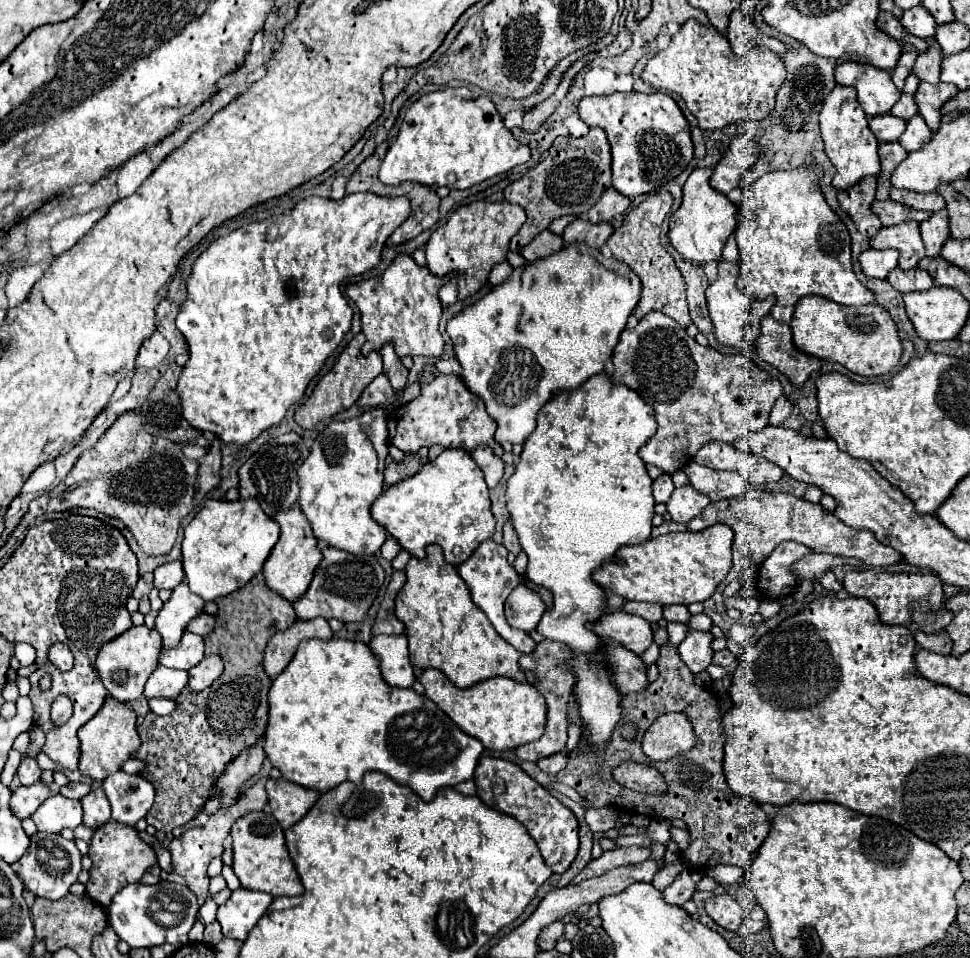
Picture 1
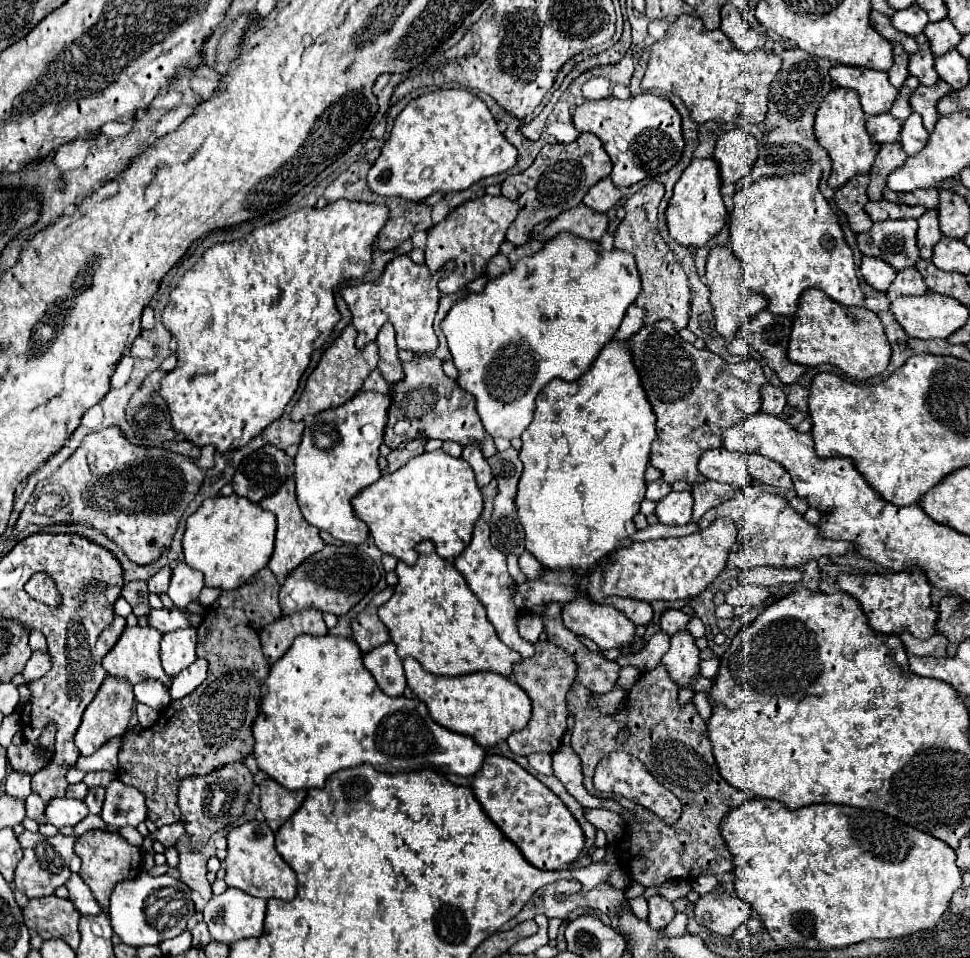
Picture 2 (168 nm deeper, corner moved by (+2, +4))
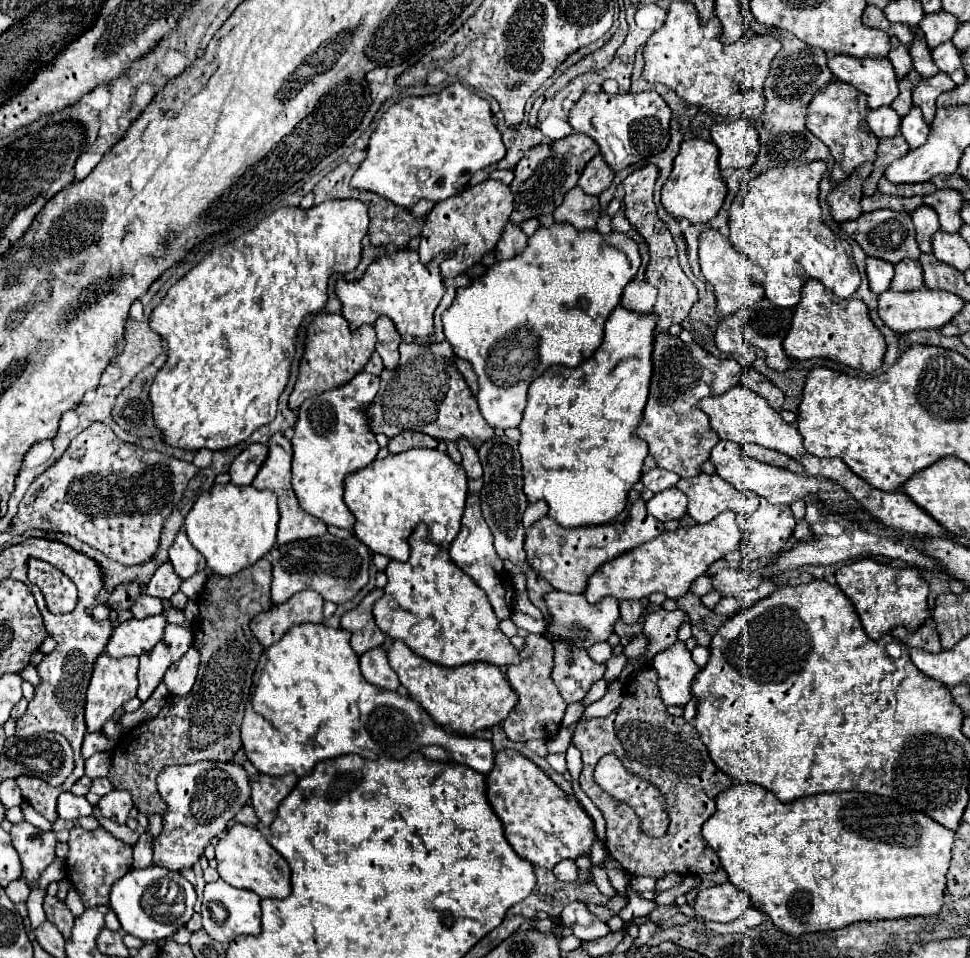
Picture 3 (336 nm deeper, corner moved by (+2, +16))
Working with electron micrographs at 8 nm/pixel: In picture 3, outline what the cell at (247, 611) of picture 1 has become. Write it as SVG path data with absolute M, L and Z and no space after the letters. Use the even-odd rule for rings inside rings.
M261 558L253 568L243 568L237 572L237 576L217 576L209 574L203 592L197 596L199 606L199 618L193 620L193 632L195 640L193 646L197 648L201 656L199 674L195 680L193 690L187 696L167 696L165 706L161 708L159 716L139 724L137 728L125 732L119 740L119 752L113 754L111 770L107 778L115 784L115 788L127 790L133 796L133 804L143 814L163 814L165 802L159 798L159 792L155 790L155 778L157 774L169 766L169 764L193 764L199 760L215 760L215 762L229 762L233 760L235 752L241 748L239 738L239 726L243 720L245 704L249 702L249 690L251 690L251 678L255 672L255 664L259 656L263 654L263 646L255 640L249 622L253 616L257 616L263 610L271 608L271 564L269 560Z

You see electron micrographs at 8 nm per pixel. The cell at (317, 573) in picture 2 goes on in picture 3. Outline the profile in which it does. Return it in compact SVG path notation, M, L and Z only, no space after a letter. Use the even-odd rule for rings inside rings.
M323 534L307 540L295 540L283 546L275 544L269 550L269 560L273 566L273 584L271 584L273 604L281 604L289 600L295 592L307 588L317 590L325 600L333 604L341 604L351 600L367 584L371 552L357 538L341 540L331 534Z

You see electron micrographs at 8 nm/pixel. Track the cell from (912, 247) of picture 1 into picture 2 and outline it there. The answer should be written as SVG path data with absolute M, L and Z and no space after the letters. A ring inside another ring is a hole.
M917 220L875 222L871 230L857 234L863 256L877 256L895 270L915 266L921 258L917 248Z

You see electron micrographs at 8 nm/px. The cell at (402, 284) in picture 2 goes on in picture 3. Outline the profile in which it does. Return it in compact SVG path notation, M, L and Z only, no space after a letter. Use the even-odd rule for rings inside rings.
M397 250L387 256L375 258L365 270L361 280L345 282L339 280L335 294L343 304L343 316L349 322L349 330L357 330L361 324L375 324L379 316L393 320L397 332L411 336L431 336L433 334L433 312L439 306L445 286L441 282L441 272L437 262L421 264L415 250Z

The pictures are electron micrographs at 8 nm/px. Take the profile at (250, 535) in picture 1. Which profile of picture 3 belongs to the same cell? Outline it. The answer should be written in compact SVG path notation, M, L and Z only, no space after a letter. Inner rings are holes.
M229 482L217 484L199 496L185 518L185 530L191 544L205 556L209 570L221 576L231 576L261 560L269 548L275 546L277 522L279 510L273 492Z

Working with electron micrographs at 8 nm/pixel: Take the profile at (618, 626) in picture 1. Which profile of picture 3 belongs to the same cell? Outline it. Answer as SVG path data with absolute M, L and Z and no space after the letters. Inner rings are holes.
M553 590L545 594L545 604L549 610L549 620L545 626L545 638L549 642L565 640L577 644L577 648L589 648L595 642L605 642L613 632L613 624L619 618L619 602L613 598L603 598L597 604L589 604L583 594L567 594Z

